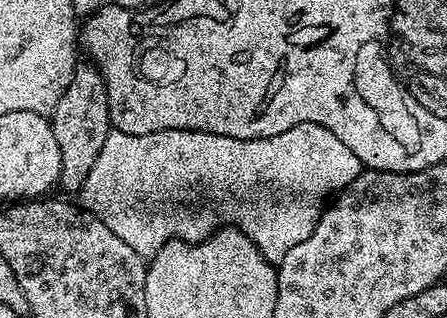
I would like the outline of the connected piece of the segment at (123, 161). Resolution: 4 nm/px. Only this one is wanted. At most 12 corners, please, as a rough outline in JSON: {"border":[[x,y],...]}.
{"border":[[320,124],[102,142],[79,203],[156,256],[217,228],[279,265],[360,159]]}

